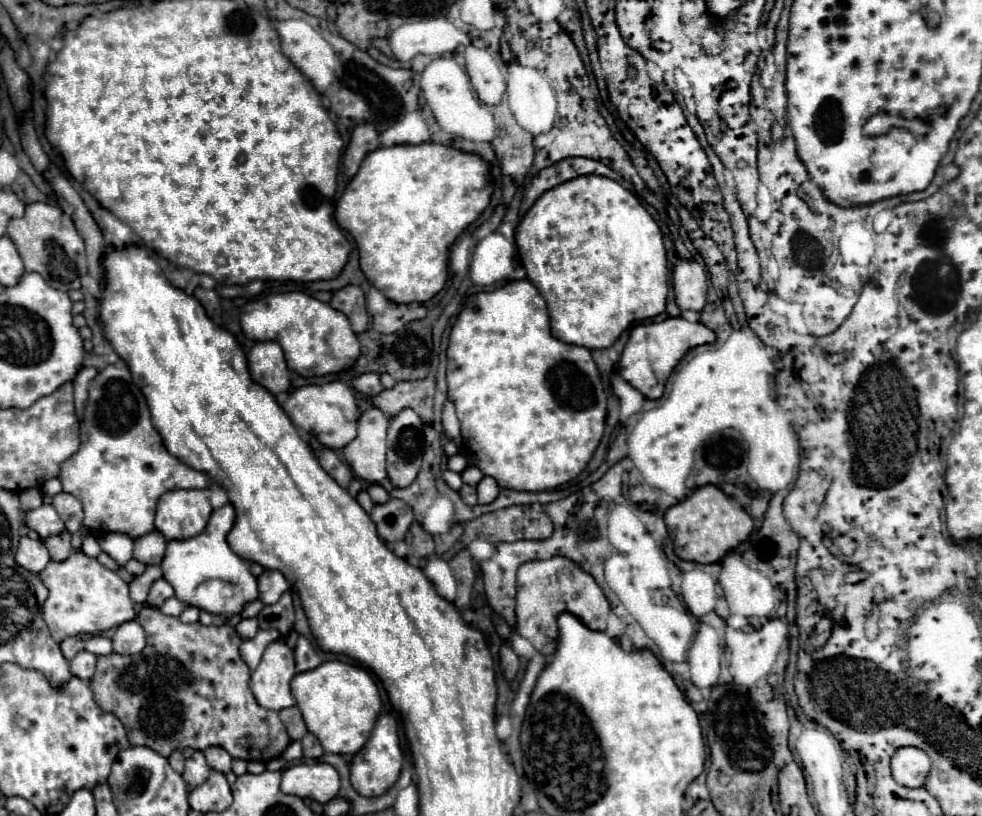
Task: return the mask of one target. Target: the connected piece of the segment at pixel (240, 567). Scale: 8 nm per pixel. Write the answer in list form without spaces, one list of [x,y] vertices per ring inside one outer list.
[[[230,504],[214,510],[208,520],[208,526],[204,528],[204,534],[188,538],[188,542],[168,542],[166,556],[162,560],[164,578],[172,582],[178,600],[200,610],[208,610],[212,614],[222,614],[226,618],[240,614],[244,604],[258,598],[256,578],[252,576],[246,560],[232,552],[232,548],[226,542],[234,520],[236,516]]]

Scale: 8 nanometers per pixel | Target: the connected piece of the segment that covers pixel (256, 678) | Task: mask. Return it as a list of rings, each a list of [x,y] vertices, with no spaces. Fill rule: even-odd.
[[[272,642],[252,672],[250,688],[260,706],[268,710],[282,710],[294,706],[290,682],[296,674],[294,654],[284,642]]]

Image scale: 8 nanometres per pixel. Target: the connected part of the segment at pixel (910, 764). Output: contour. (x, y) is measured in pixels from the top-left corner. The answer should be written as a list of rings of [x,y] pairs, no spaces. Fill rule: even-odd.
[[[898,748],[892,756],[892,776],[908,788],[924,786],[930,772],[930,758],[920,748]]]

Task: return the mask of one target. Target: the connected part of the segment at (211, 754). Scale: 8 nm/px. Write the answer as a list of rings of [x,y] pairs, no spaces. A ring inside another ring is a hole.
[[[214,746],[214,748],[208,748],[204,754],[206,754],[206,762],[208,762],[208,766],[212,770],[218,770],[222,774],[230,772],[230,768],[232,768],[232,756],[224,748]]]

